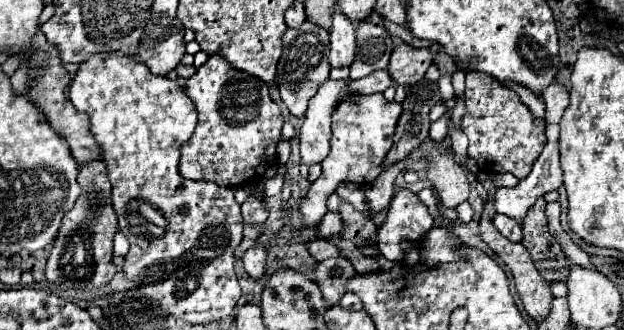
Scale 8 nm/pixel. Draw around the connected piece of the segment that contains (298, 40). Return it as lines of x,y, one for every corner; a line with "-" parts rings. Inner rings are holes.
309,21
301,25
301,29
287,29
283,37
283,55
277,65
277,87
283,103
295,117
305,117
309,99
317,93
317,89
329,79
329,31
317,27

